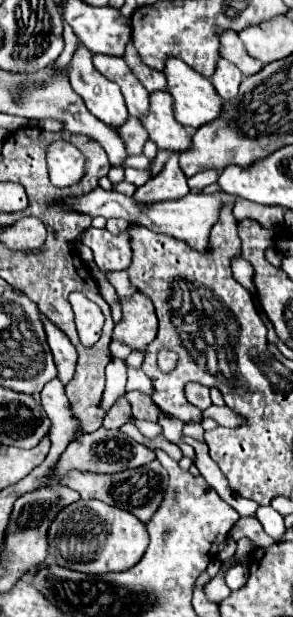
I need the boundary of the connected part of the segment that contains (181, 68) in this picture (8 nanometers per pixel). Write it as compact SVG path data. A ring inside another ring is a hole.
M168 59L166 61L166 67L164 67L164 75L166 75L166 81L168 81L168 93L172 95L174 99L174 115L176 115L176 121L186 125L186 127L194 127L198 129L200 125L204 123L210 123L214 121L218 115L220 115L220 109L222 109L222 97L216 95L216 89L212 87L210 79L196 73L192 67L188 67L184 61L180 59Z

